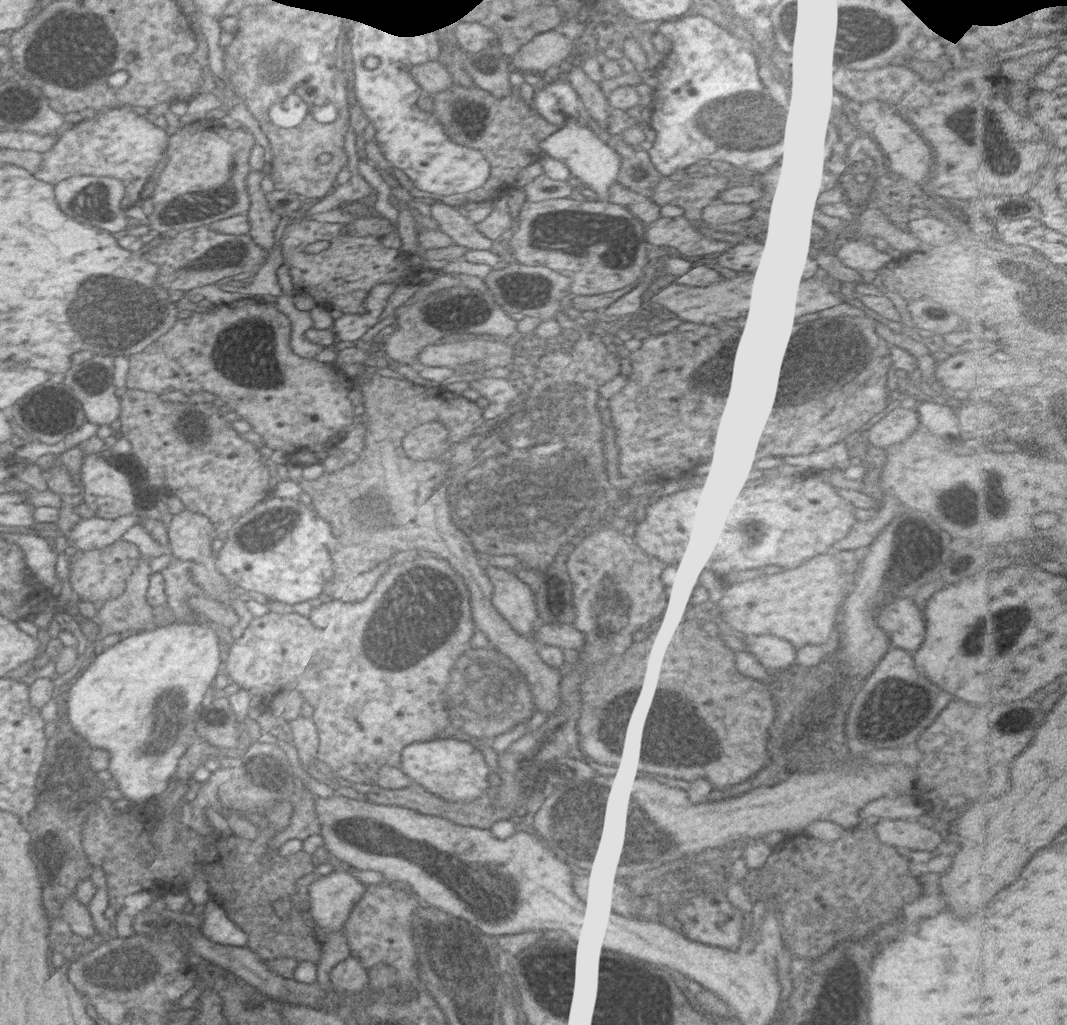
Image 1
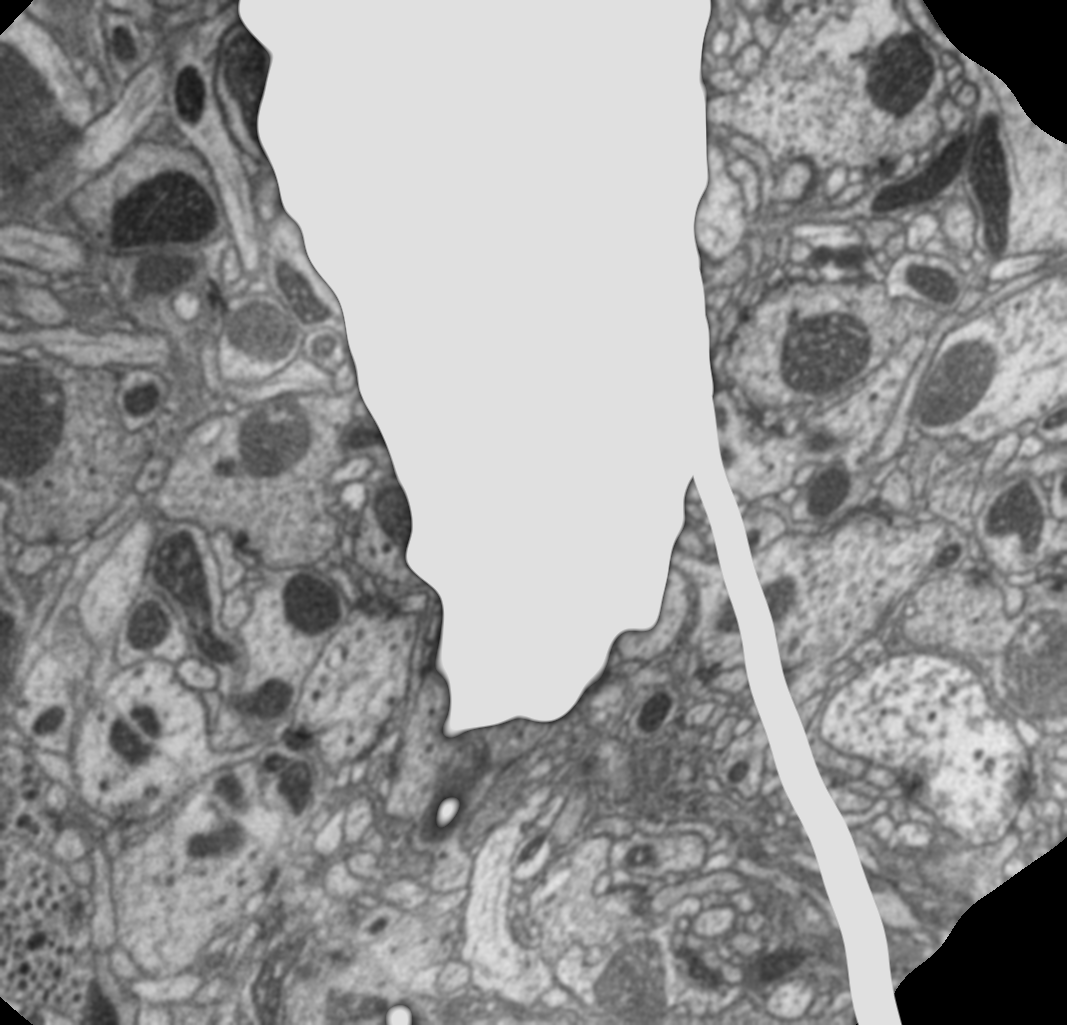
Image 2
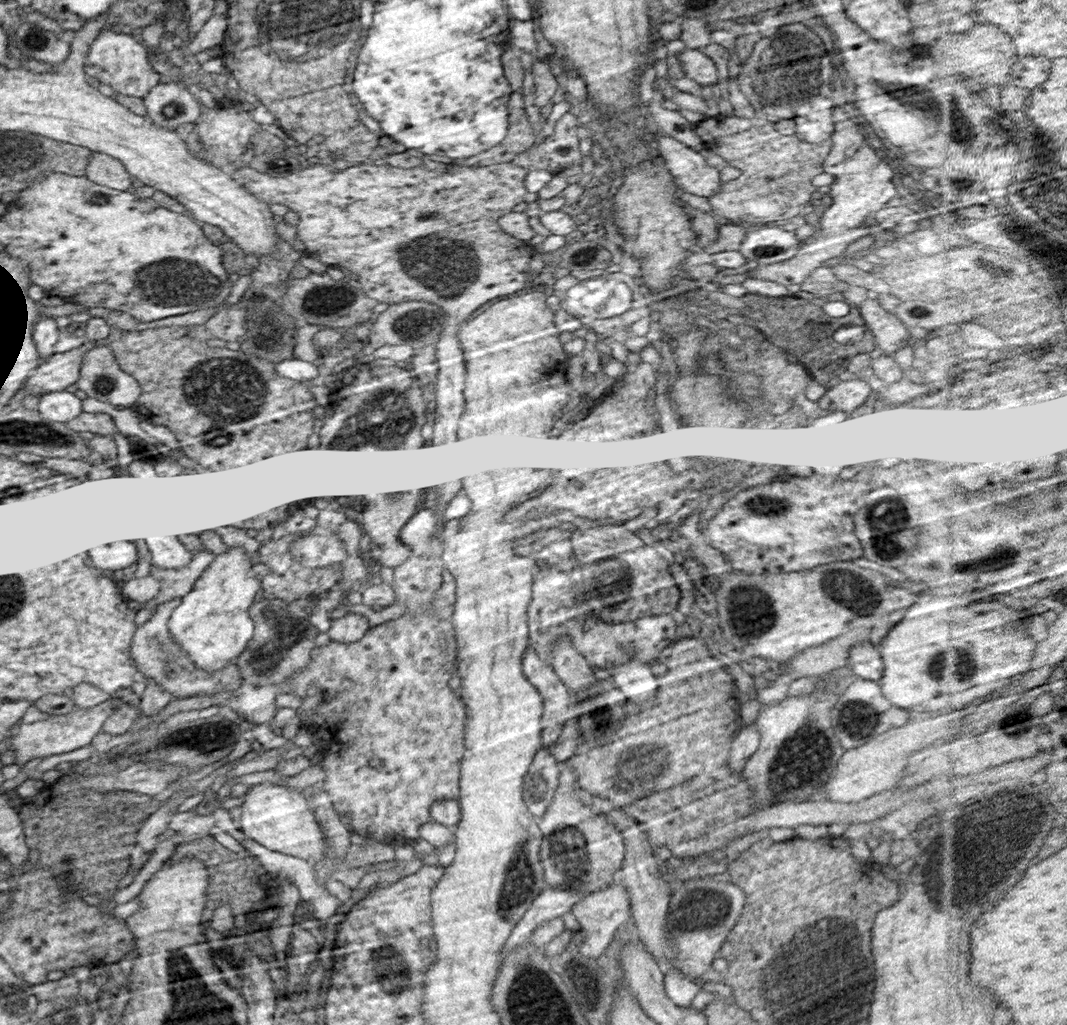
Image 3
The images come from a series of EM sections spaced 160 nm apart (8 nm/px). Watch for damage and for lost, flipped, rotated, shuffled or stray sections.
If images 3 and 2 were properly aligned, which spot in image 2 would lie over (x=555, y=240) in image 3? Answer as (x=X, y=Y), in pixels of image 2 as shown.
(x=683, y=707)

